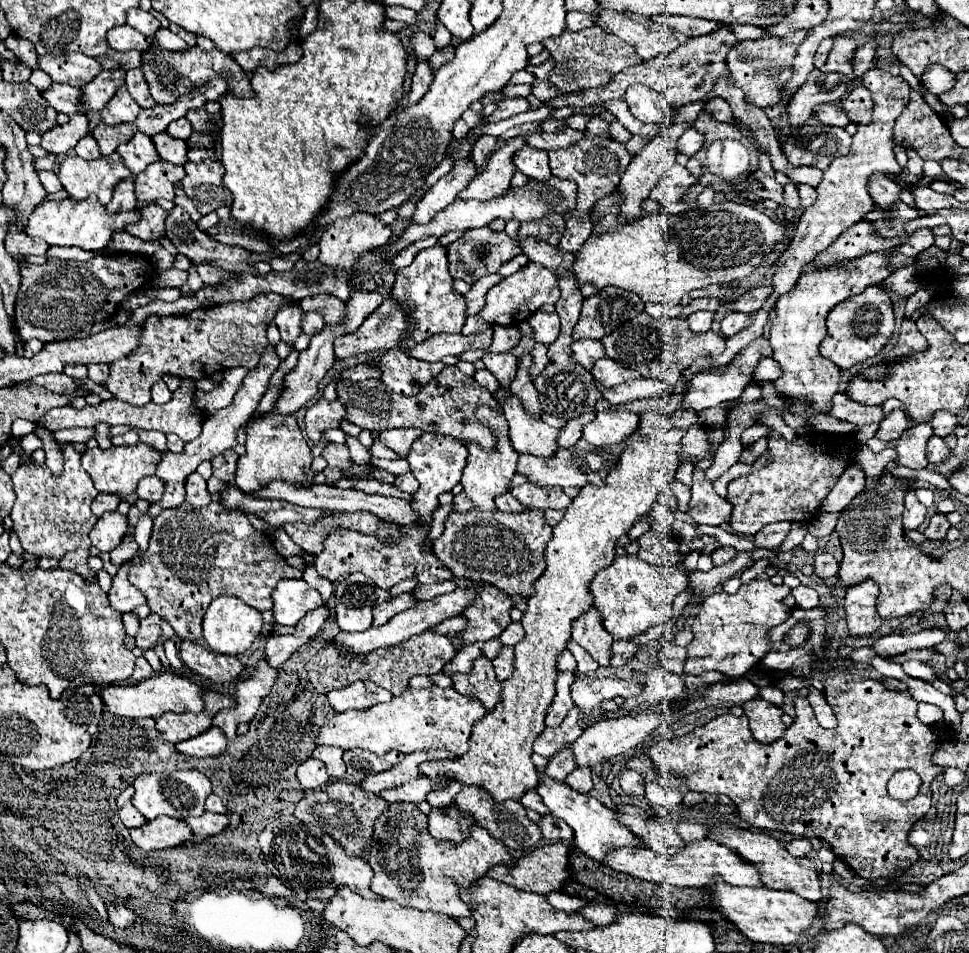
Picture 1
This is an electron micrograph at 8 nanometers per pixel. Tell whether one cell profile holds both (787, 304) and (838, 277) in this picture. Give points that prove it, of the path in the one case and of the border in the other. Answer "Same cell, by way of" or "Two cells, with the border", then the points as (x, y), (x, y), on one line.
Same cell, by way of (816, 299)

